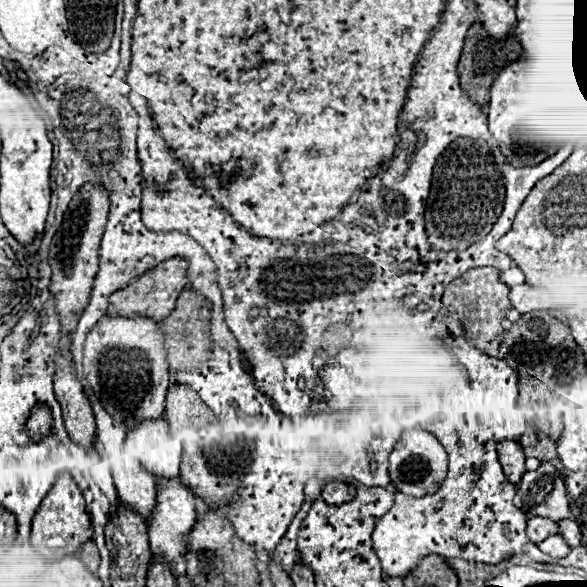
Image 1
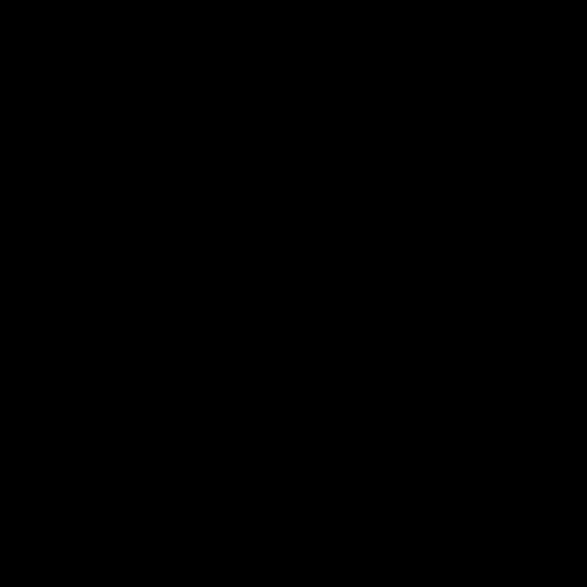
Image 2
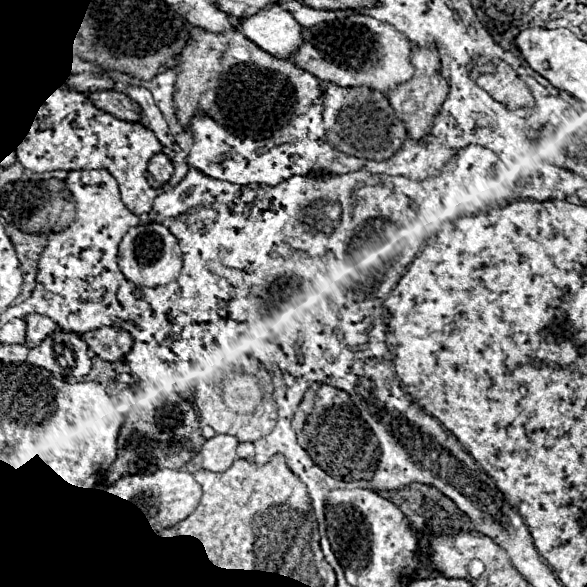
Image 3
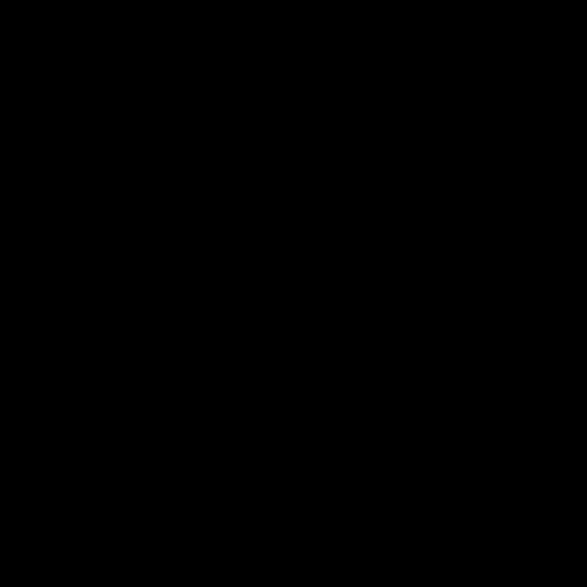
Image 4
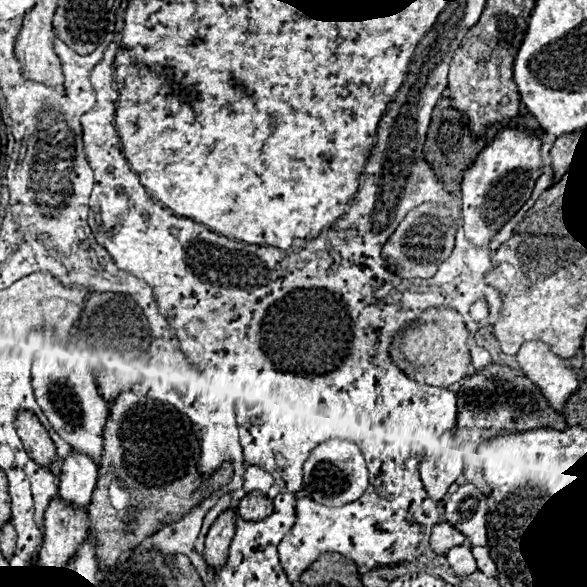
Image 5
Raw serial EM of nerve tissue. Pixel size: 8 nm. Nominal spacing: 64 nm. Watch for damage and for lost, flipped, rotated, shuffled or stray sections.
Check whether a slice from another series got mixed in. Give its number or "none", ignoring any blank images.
none

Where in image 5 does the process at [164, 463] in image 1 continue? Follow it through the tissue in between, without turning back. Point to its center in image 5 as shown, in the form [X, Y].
[79, 476]

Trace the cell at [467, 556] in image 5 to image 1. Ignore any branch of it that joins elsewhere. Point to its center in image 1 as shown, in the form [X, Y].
[554, 545]

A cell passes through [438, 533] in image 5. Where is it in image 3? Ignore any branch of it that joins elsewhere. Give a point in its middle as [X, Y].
[40, 327]

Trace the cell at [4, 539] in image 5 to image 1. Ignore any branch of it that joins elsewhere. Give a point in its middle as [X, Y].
[90, 554]

